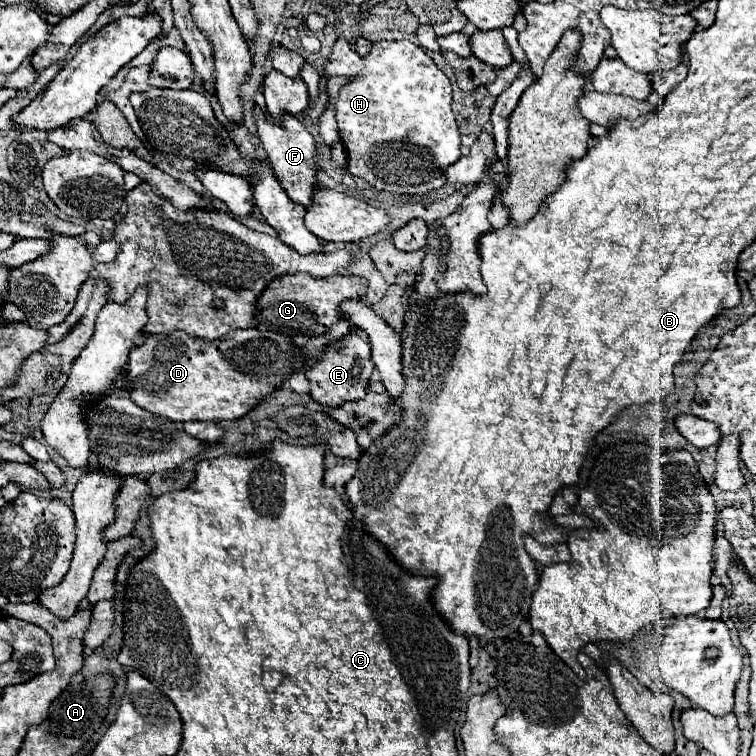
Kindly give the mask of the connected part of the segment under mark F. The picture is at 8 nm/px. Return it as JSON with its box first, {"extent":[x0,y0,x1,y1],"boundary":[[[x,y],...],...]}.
{"extent":[254,108,318,208],"boundary":[[[256,108],[254,112],[256,112],[258,136],[264,144],[264,150],[268,152],[268,162],[270,162],[270,168],[274,170],[274,176],[278,178],[278,182],[282,182],[282,188],[286,190],[286,194],[292,202],[308,208],[312,204],[312,194],[318,188],[318,182],[316,182],[318,166],[316,166],[314,138],[294,116],[286,114],[286,116],[282,116],[282,120],[274,122],[272,116],[262,114],[260,108]]]}

